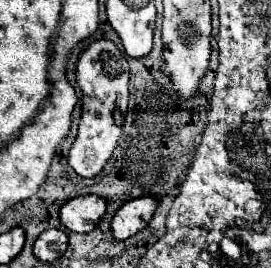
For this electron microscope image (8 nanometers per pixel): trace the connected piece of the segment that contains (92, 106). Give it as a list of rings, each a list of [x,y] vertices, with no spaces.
[[[97,39],[89,47],[85,47],[75,63],[75,79],[81,87],[81,121],[79,121],[79,133],[69,149],[67,161],[73,167],[73,171],[81,177],[95,177],[103,165],[109,161],[119,137],[121,137],[122,125],[115,123],[113,111],[115,108],[126,113],[129,102],[129,65],[123,53],[115,47],[109,39]]]

